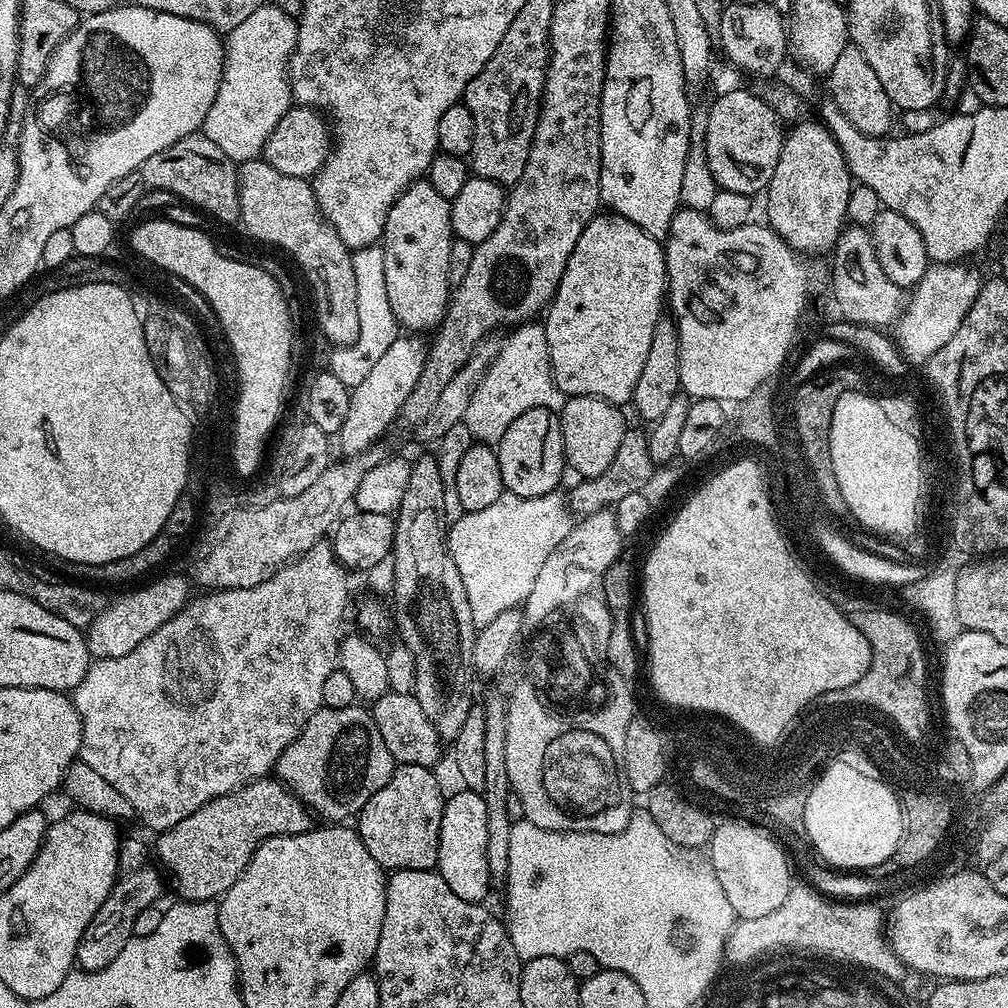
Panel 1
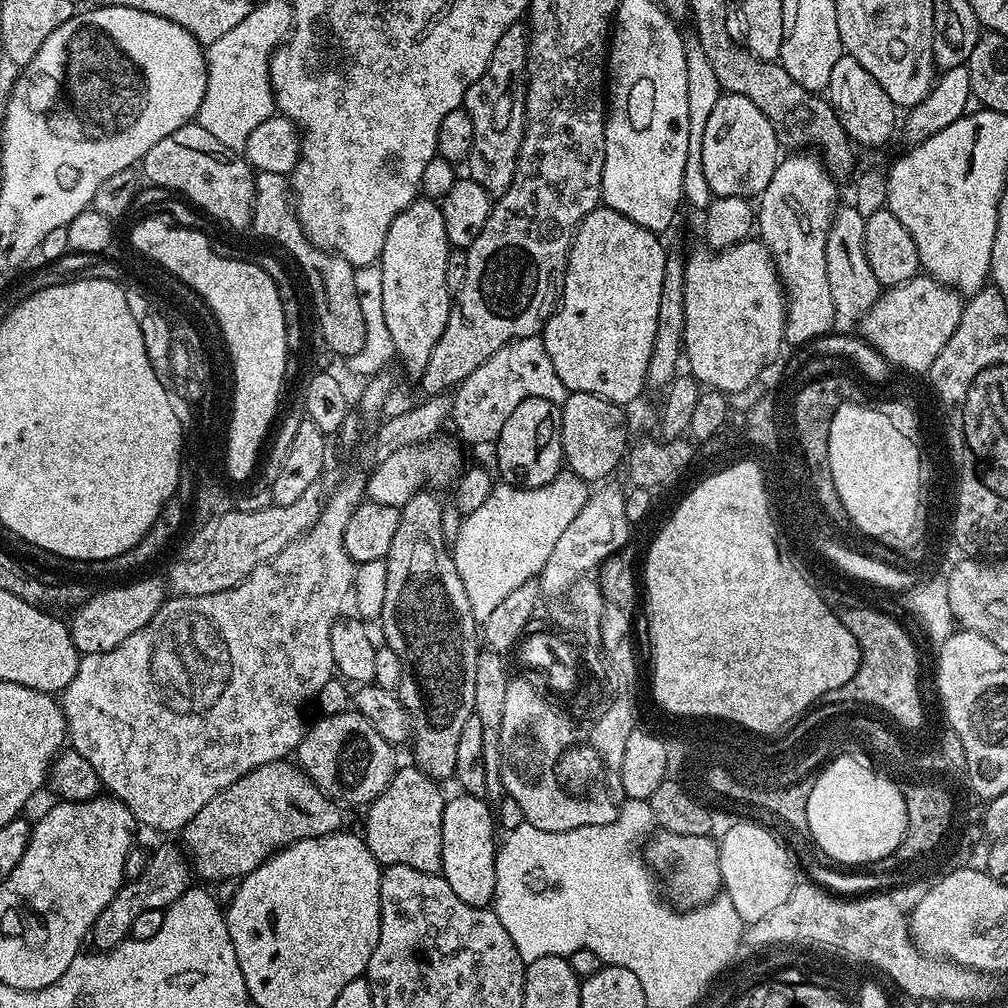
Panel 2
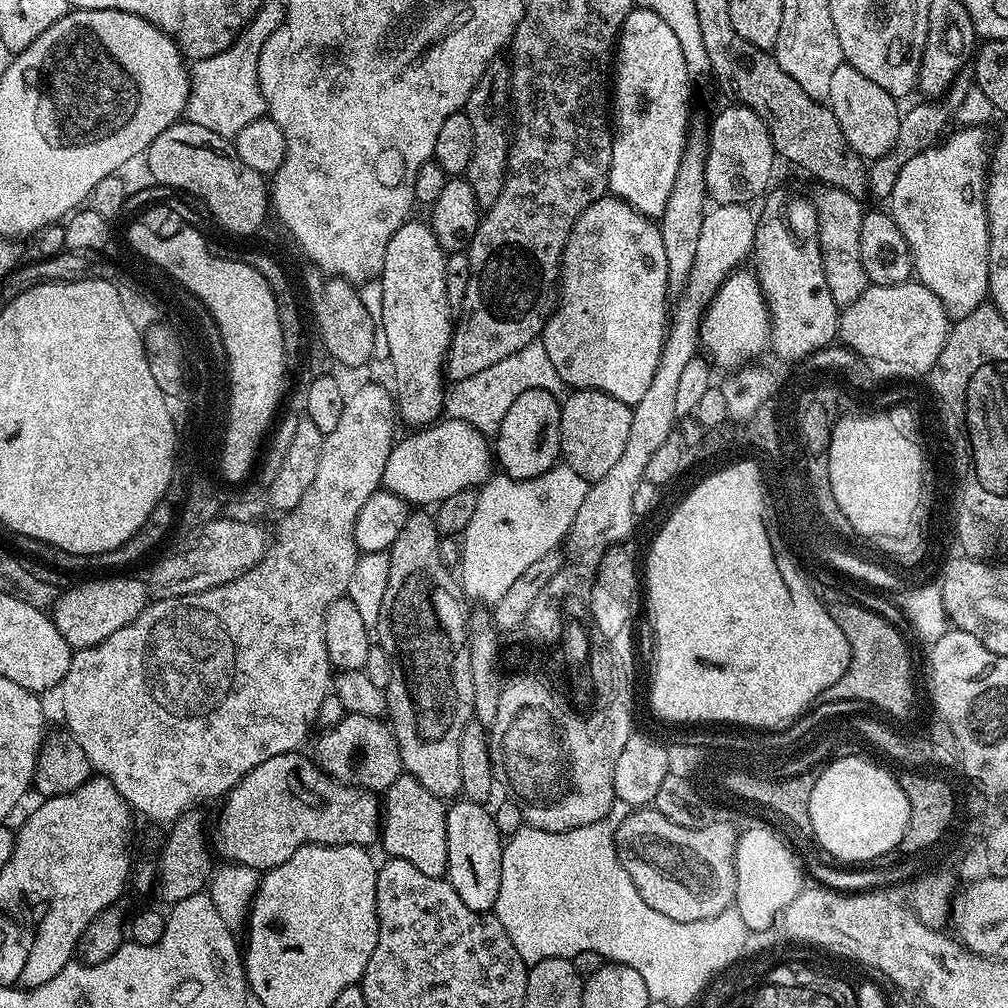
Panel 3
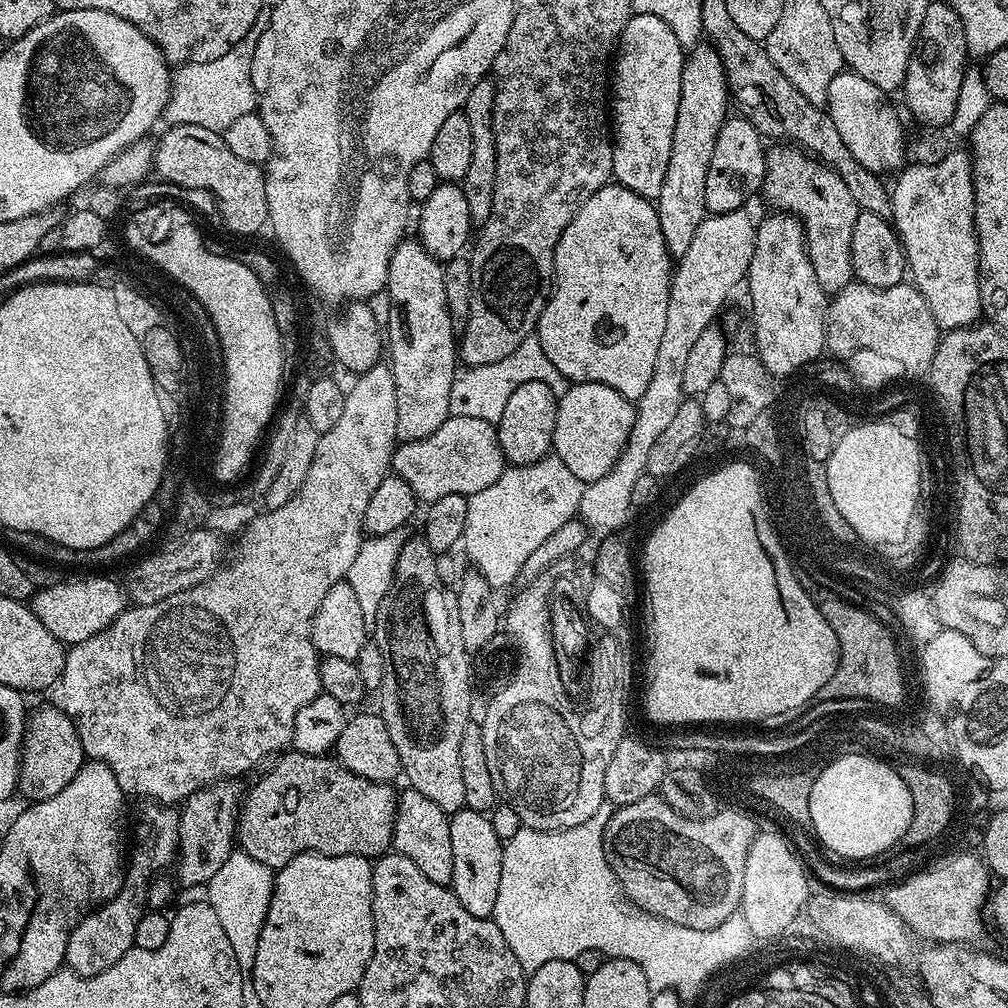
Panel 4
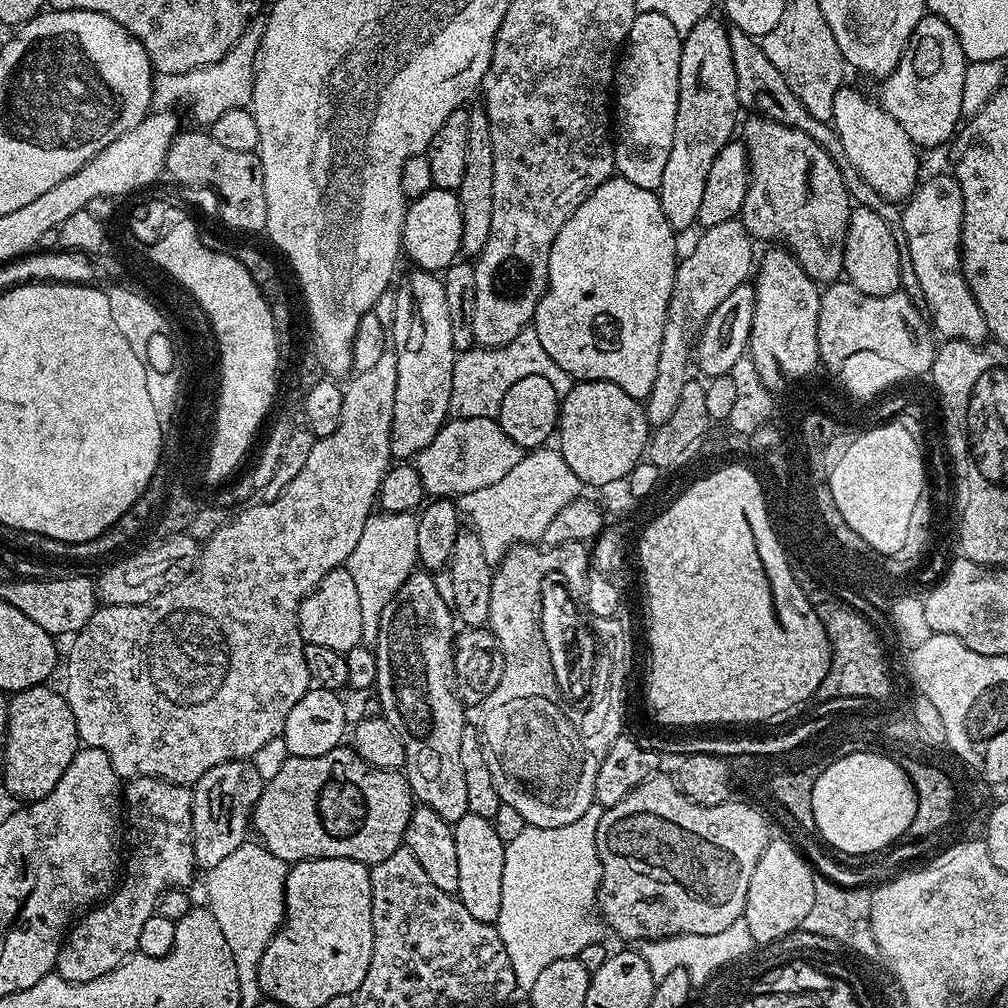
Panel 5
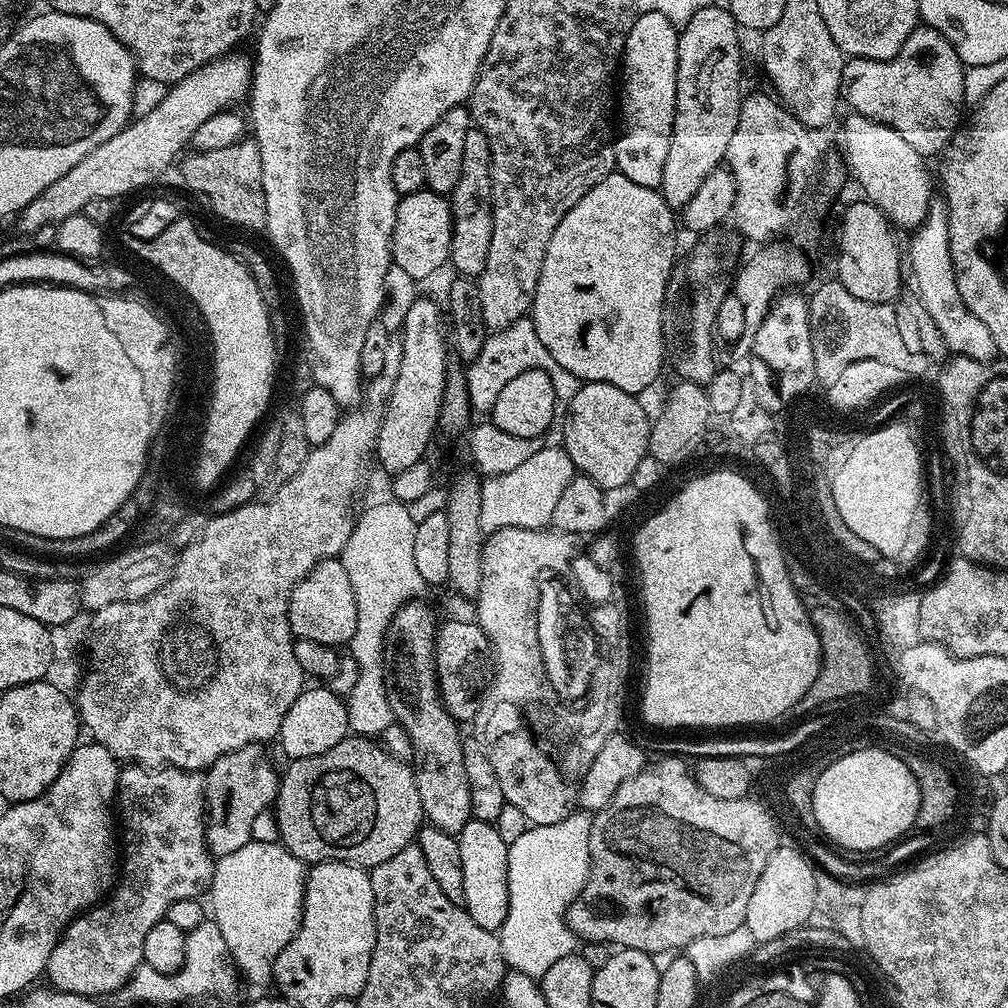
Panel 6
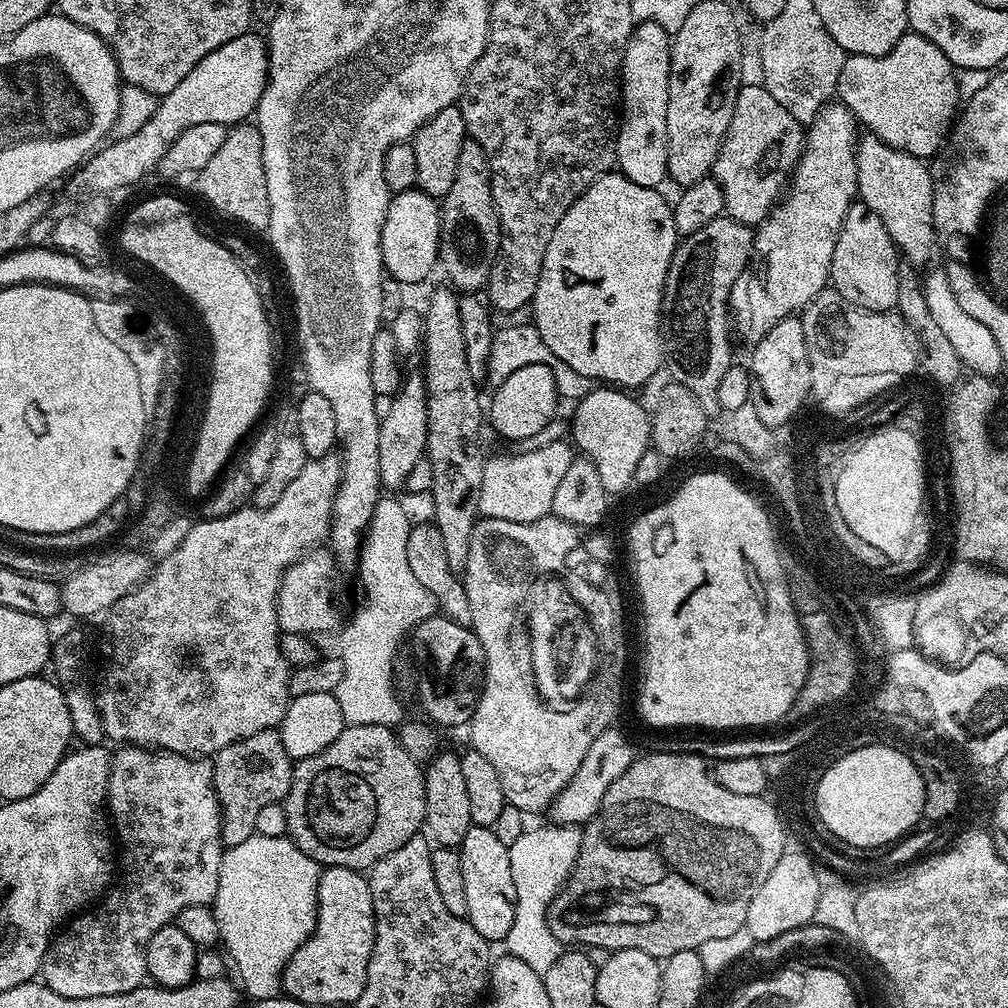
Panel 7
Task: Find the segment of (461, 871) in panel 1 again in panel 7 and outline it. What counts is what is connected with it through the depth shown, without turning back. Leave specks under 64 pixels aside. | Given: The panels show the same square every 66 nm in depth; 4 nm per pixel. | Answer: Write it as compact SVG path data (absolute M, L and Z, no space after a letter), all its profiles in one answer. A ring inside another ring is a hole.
M473 826L460 843L458 849L462 858L462 874L466 885L466 917L471 931L482 934L489 942L507 941L510 926L514 926L516 913L516 891L514 874L510 874L510 854L492 828Z

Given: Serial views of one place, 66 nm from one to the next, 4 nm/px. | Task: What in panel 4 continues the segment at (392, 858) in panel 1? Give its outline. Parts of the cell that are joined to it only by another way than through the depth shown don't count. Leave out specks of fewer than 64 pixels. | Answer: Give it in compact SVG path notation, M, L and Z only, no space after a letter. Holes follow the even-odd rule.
M405 787L401 791L396 805L396 822L392 831L392 848L401 852L430 882L448 886L452 883L454 874L454 850L450 847L450 816L443 812L430 798L418 794L418 790L412 787Z

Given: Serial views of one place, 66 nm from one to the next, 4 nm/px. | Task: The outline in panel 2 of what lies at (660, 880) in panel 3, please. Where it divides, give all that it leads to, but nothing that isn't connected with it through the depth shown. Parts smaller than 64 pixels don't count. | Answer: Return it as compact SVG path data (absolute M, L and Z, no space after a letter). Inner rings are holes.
M660 830L647 837L642 855L644 863L659 877L662 884L664 879L664 884L672 895L671 903L677 909L687 910L708 904L721 891L720 850L711 835L683 836Z

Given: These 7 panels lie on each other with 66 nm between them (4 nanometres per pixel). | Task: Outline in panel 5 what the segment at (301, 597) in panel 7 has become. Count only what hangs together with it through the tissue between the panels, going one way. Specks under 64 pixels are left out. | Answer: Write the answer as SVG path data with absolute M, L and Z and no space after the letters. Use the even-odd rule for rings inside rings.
M341 566L330 570L320 585L300 604L298 610L298 626L305 644L326 646L329 650L347 654L352 648L361 647L364 640L362 630L362 598L358 598L358 589L354 586L354 578L350 578L347 567Z

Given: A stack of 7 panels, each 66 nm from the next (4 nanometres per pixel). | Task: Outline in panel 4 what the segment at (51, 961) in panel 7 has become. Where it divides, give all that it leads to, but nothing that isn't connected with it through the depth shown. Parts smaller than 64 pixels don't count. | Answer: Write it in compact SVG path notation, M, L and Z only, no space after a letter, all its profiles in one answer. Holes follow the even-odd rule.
M164 806L159 810L160 824L144 824L136 832L136 840L140 844L133 848L131 845L124 883L121 884L118 894L113 900L106 900L99 908L89 912L73 928L64 955L67 971L79 976L102 974L102 970L110 970L110 966L114 966L114 962L118 962L118 958L122 958L122 954L126 954L134 946L134 930L138 930L138 922L146 911L148 885L178 856L180 821L171 807Z

